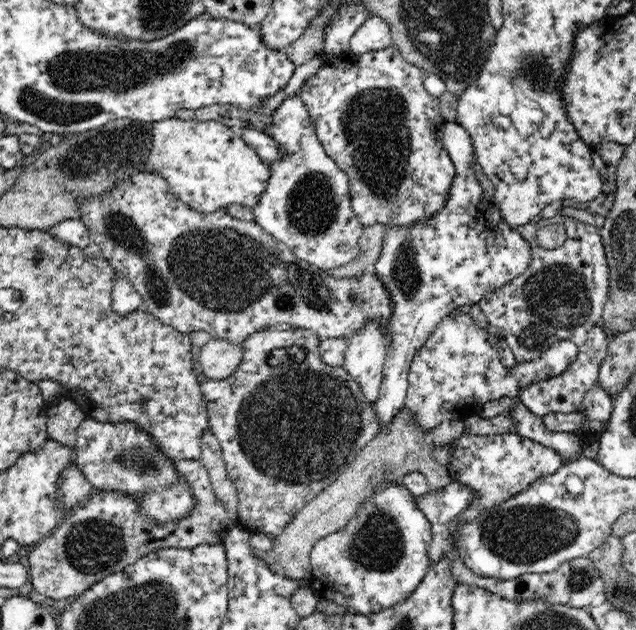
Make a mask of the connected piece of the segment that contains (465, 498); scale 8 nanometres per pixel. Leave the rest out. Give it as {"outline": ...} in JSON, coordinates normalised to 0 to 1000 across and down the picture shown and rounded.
{"outline":[[[711,763],[698,775],[689,775],[682,781],[676,776],[657,789],[654,805],[660,805],[660,811],[670,817],[676,832],[698,832],[711,827],[748,794],[748,779],[730,773],[730,768],[720,763]]]}

